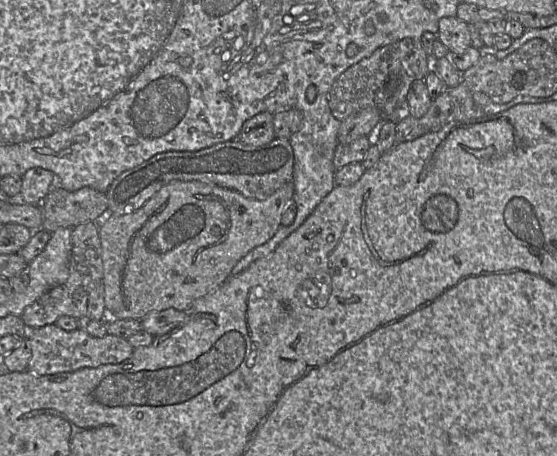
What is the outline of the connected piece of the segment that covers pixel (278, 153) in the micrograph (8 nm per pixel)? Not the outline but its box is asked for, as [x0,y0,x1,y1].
[108,138,294,213]

